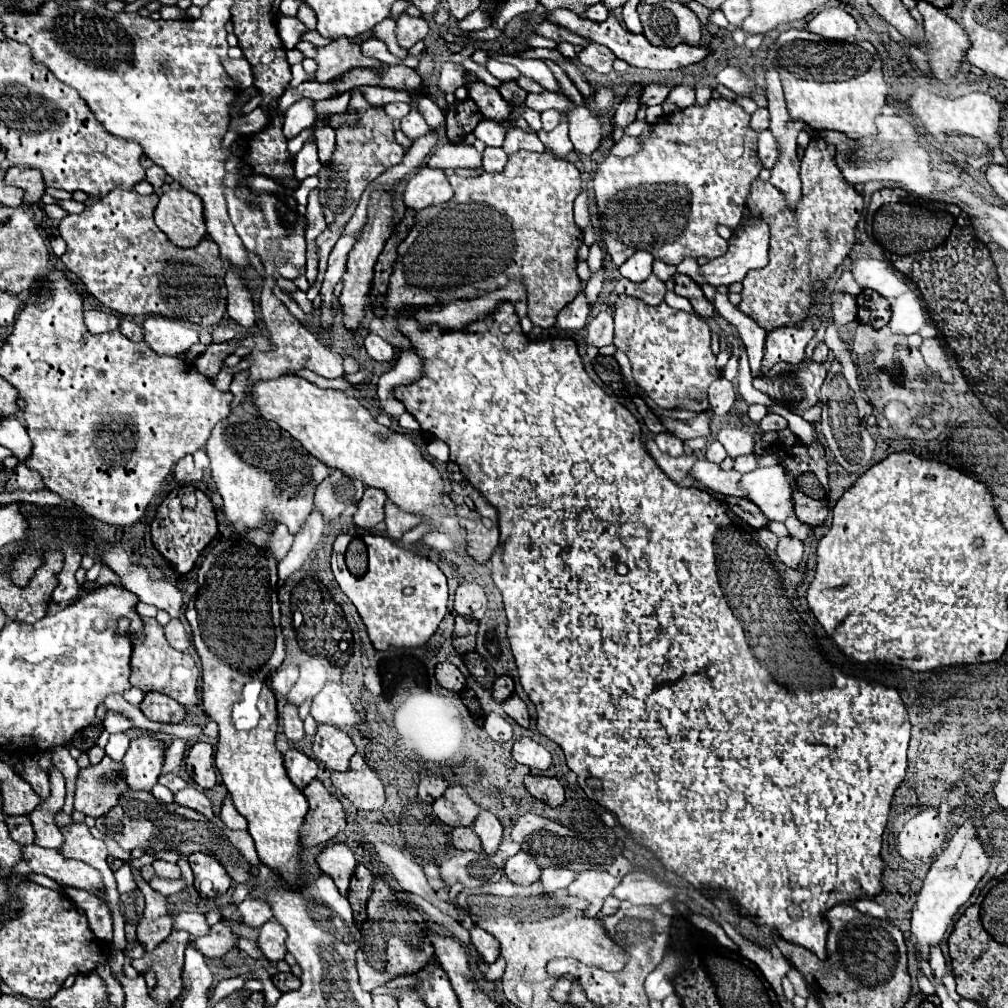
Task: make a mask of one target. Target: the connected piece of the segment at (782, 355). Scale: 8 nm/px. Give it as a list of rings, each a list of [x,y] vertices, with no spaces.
[[[811,323],[777,327],[767,333],[765,355],[761,373],[767,375],[775,363],[801,363],[805,359],[805,347],[813,339],[815,329]]]

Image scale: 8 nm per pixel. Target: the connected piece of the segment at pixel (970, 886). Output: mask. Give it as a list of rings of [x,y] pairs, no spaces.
[[[967,819],[963,825],[959,825],[955,835],[947,841],[941,855],[937,855],[937,861],[929,867],[929,873],[917,895],[917,903],[915,903],[913,919],[911,919],[911,935],[913,939],[917,939],[917,947],[923,957],[929,955],[931,945],[937,945],[941,941],[955,913],[959,911],[961,905],[969,901],[977,883],[987,873],[989,865],[991,865],[991,857],[985,853],[983,845],[977,839],[975,823],[973,819]]]

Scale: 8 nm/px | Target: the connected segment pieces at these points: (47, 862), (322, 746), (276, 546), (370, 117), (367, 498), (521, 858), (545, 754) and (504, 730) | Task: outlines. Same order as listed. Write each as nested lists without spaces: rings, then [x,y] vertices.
[[[27,845],[23,849],[23,859],[15,865],[13,871],[15,875],[39,873],[57,881],[59,885],[83,889],[93,895],[99,895],[99,891],[105,891],[99,871],[95,871],[83,861],[65,859],[55,849],[43,849],[37,845]]]
[[[319,725],[313,739],[313,755],[331,771],[347,771],[355,745],[347,733],[331,725]]]
[[[277,525],[271,537],[271,551],[275,555],[275,559],[283,559],[287,555],[287,551],[293,545],[293,535],[287,531],[287,527]]]
[[[353,89],[347,113],[357,113],[357,121],[353,125],[337,127],[337,145],[335,145],[335,153],[331,157],[331,163],[327,167],[321,167],[319,173],[317,173],[317,177],[319,177],[319,187],[317,187],[319,189],[319,201],[323,203],[327,229],[317,237],[319,275],[317,275],[315,285],[311,285],[311,289],[307,291],[309,301],[313,301],[319,295],[323,273],[325,273],[325,267],[327,267],[327,257],[329,257],[333,245],[337,243],[337,239],[341,237],[343,227],[353,217],[355,207],[361,199],[361,193],[367,189],[367,185],[375,177],[379,177],[389,167],[401,163],[401,159],[405,155],[403,147],[395,141],[393,119],[387,117],[383,105],[379,105],[379,107],[371,105],[359,89]]]
[[[367,489],[363,499],[359,501],[359,509],[355,513],[355,525],[361,529],[373,529],[377,523],[385,519],[383,505],[387,501],[385,491],[381,489]]]
[[[517,853],[515,857],[509,857],[505,863],[505,875],[509,881],[517,885],[531,885],[539,881],[541,867],[535,863],[535,857],[529,853]]]
[[[529,737],[515,739],[513,759],[517,763],[523,763],[523,765],[529,765],[529,767],[535,767],[535,769],[549,769],[549,765],[551,765],[549,751]]]
[[[489,713],[485,717],[483,729],[487,731],[487,735],[493,741],[509,741],[509,739],[513,739],[513,727],[501,715],[497,715],[497,713]]]

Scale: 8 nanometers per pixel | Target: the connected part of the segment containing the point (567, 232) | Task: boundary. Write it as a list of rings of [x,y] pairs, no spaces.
[[[517,151],[513,155],[509,155],[509,161],[505,165],[503,171],[499,173],[483,173],[479,177],[459,177],[459,175],[451,175],[449,177],[451,185],[455,185],[455,195],[451,201],[443,203],[443,205],[433,205],[433,207],[427,207],[423,211],[417,213],[415,217],[415,225],[413,229],[409,231],[407,239],[399,245],[397,253],[397,261],[393,265],[393,275],[389,279],[389,291],[385,293],[385,307],[433,307],[437,303],[453,303],[457,299],[475,299],[475,297],[481,297],[485,293],[491,293],[503,285],[507,285],[509,281],[517,279],[517,281],[525,281],[527,283],[527,299],[529,299],[529,319],[533,321],[535,327],[541,327],[541,329],[549,329],[555,325],[555,319],[557,319],[557,313],[569,305],[575,295],[579,293],[579,287],[581,287],[581,279],[577,277],[577,259],[575,259],[575,251],[579,249],[579,243],[583,243],[583,231],[575,225],[573,221],[573,201],[575,197],[579,195],[581,191],[581,173],[579,169],[561,159],[561,157],[555,157],[553,153],[545,151],[545,153],[531,153],[531,151]]]

